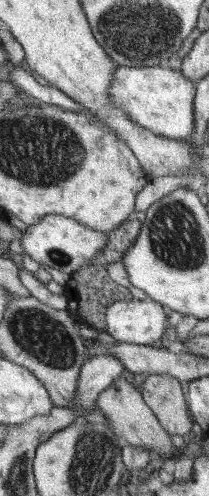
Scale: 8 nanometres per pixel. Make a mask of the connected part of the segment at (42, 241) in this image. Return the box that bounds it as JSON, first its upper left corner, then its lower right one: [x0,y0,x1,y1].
[20,214,108,275]

